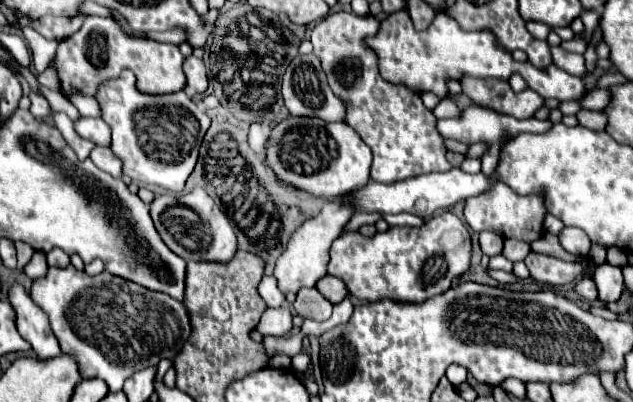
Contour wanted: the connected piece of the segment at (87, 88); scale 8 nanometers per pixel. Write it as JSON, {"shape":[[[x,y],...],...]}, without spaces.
{"shape":[[[87,17],[83,21],[83,27],[73,33],[71,37],[59,41],[57,53],[53,57],[53,67],[59,75],[59,83],[65,91],[77,91],[81,95],[95,95],[99,81],[103,83],[105,79],[113,79],[121,73],[121,69],[131,69],[137,75],[137,87],[141,93],[149,93],[149,95],[157,95],[157,93],[173,93],[173,91],[181,91],[185,87],[185,75],[183,75],[183,55],[179,51],[177,45],[171,43],[157,43],[157,41],[147,41],[147,39],[135,39],[125,35],[119,25],[115,23],[115,19],[111,17]]]}

